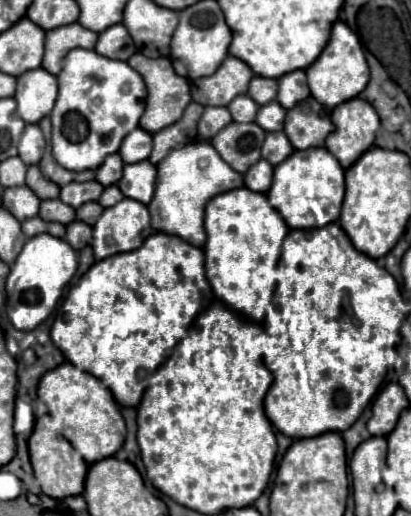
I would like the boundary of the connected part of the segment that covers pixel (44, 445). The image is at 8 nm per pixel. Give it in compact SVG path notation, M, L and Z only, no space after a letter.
M39 417L35 421L33 433L29 437L29 455L31 455L31 465L35 471L35 477L41 485L41 491L53 499L65 499L69 495L79 495L83 493L85 485L85 475L87 475L87 461L83 461L83 455L71 447L67 439L57 435L55 431L49 429L49 417Z

